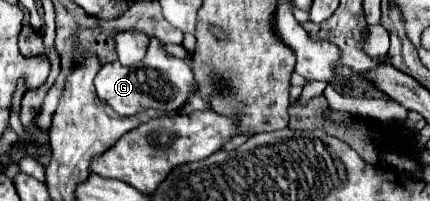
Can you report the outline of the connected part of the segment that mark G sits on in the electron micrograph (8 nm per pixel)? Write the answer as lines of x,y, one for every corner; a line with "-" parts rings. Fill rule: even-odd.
151,40
145,60
137,64
131,66
123,66
119,62
103,64
95,76
95,88
99,98
121,116
135,116
147,108
175,114
181,108
185,108
189,98
199,90
193,70
183,60
165,52
159,40

